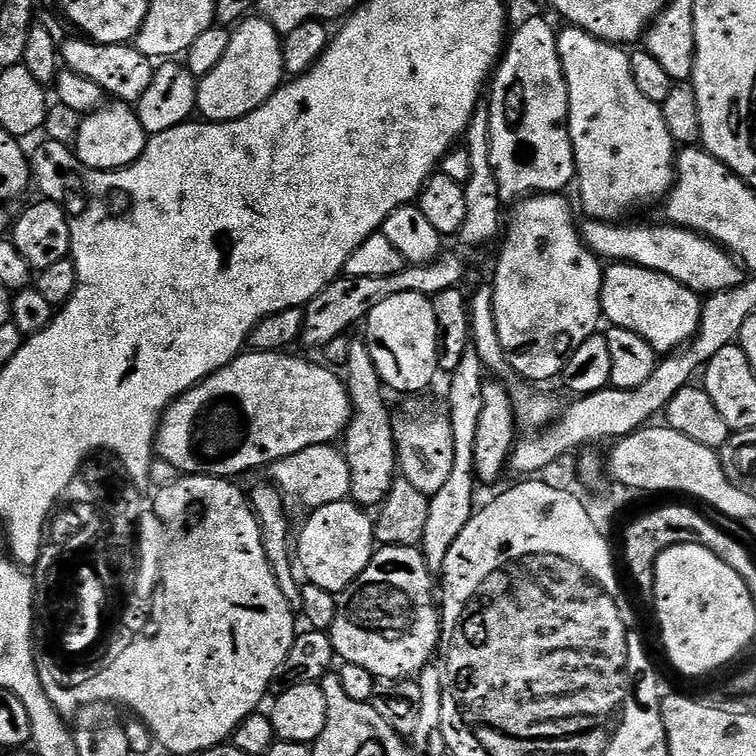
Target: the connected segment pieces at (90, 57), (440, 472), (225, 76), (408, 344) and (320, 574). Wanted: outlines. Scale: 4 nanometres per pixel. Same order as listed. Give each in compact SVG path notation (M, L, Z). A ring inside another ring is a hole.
M87 38L68 40L59 45L60 58L63 67L69 72L78 74L82 78L90 78L94 86L98 86L113 101L135 105L146 94L150 81L154 79L157 65L151 56L142 54L135 43L126 44L96 44Z
M416 412L405 420L397 419L396 459L399 475L406 481L422 490L422 494L433 496L450 478L450 470L454 470L454 430L447 415L440 412Z
M245 18L231 29L231 33L230 46L226 46L222 62L218 62L210 74L199 77L196 89L196 112L214 124L225 124L258 110L258 106L270 99L286 80L282 36L270 22Z
M394 294L386 302L374 306L366 321L366 343L370 358L378 370L385 389L396 392L424 392L438 376L438 322L434 322L434 306L422 294Z
M351 499L324 504L309 516L312 517L300 528L300 537L297 535L294 540L294 556L298 561L299 571L309 584L322 586L322 590L330 590L337 594L344 592L356 581L358 574L362 574L362 570L366 570L366 566L372 560L373 552L378 547L373 517Z

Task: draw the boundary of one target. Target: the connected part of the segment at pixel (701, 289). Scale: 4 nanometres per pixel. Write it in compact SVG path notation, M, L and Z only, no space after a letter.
M585 219L579 225L580 237L585 246L604 262L636 264L646 270L658 270L682 282L691 292L711 294L725 292L743 284L746 272L731 252L725 250L714 240L694 232L690 228L677 228L675 224L628 224L625 228L616 228L615 223L602 220Z

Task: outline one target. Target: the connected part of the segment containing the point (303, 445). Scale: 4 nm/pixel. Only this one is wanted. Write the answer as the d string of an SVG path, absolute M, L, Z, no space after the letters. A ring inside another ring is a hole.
M245 350L232 359L222 370L210 374L201 384L196 384L186 394L182 394L173 404L164 411L164 417L160 419L160 428L156 431L155 455L159 459L170 462L176 468L177 473L189 476L223 476L225 478L237 478L243 472L252 472L255 468L267 469L269 466L277 464L282 458L290 458L310 446L319 444L332 444L343 437L344 431L348 428L348 422L352 419L352 400L348 397L348 389L345 381L340 380L333 369L323 363L311 364L308 360L303 360L300 356L288 356L287 351L283 352L254 352Z

